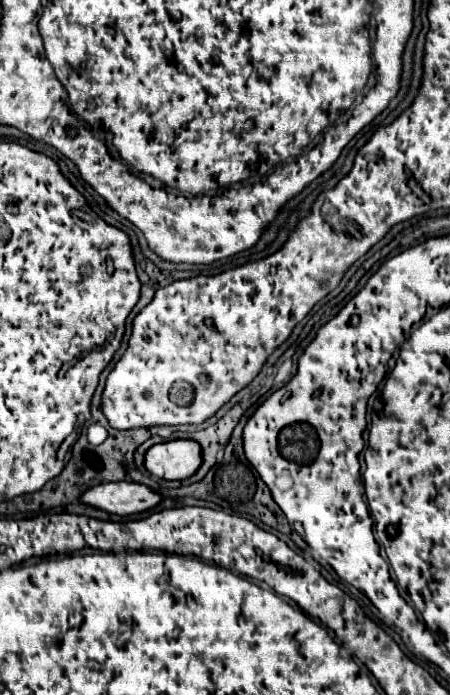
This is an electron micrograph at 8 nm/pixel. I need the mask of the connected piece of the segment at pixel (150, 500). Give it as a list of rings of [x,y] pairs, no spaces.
[[[121,480],[93,486],[85,490],[79,500],[81,504],[105,510],[109,514],[129,516],[157,506],[161,502],[161,496],[143,484]]]

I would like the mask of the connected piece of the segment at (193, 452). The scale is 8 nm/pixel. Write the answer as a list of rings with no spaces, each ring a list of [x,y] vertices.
[[[173,440],[155,444],[145,454],[145,468],[153,478],[161,480],[183,480],[199,470],[201,446],[191,440]]]

